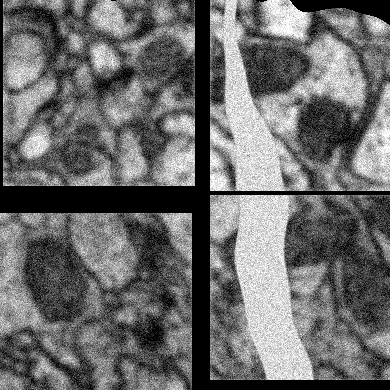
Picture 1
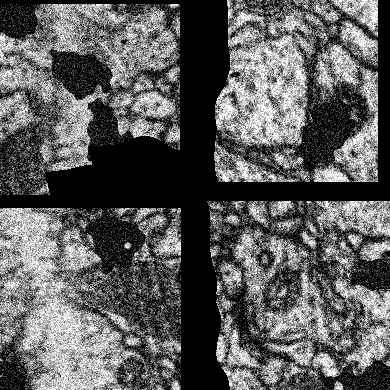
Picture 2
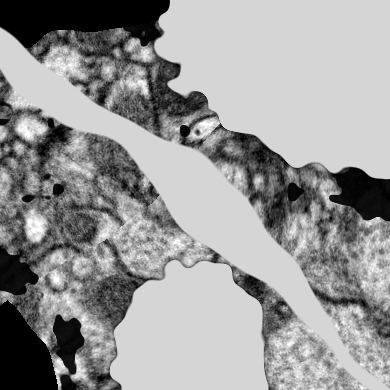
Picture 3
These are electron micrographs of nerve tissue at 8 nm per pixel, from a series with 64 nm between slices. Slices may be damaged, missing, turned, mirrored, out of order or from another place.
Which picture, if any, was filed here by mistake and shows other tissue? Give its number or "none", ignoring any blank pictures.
none

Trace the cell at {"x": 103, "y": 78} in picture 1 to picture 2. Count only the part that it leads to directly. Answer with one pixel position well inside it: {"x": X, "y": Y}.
{"x": 152, "y": 105}

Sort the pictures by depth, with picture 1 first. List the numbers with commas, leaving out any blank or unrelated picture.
1, 3, 2

